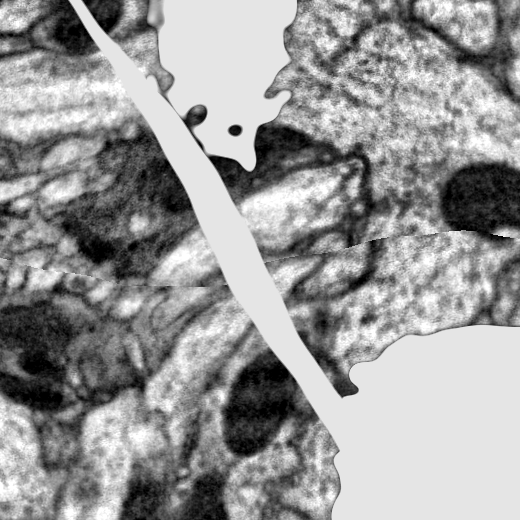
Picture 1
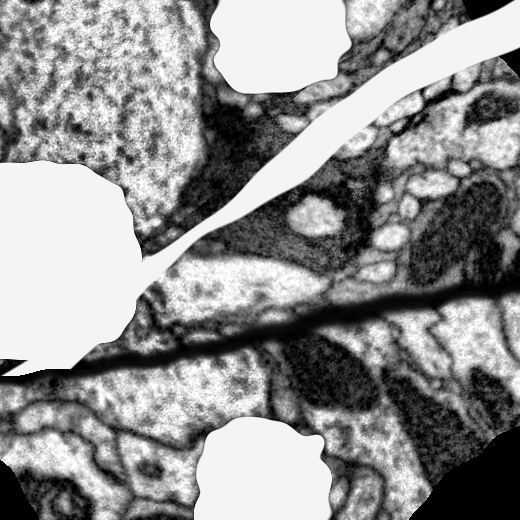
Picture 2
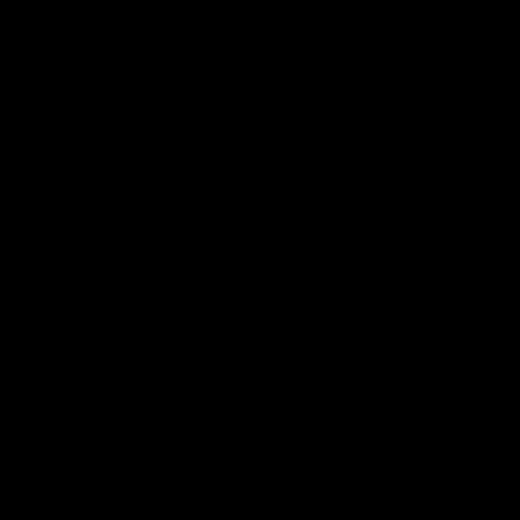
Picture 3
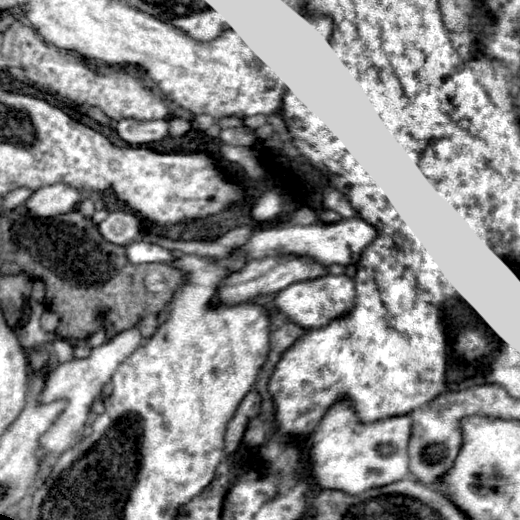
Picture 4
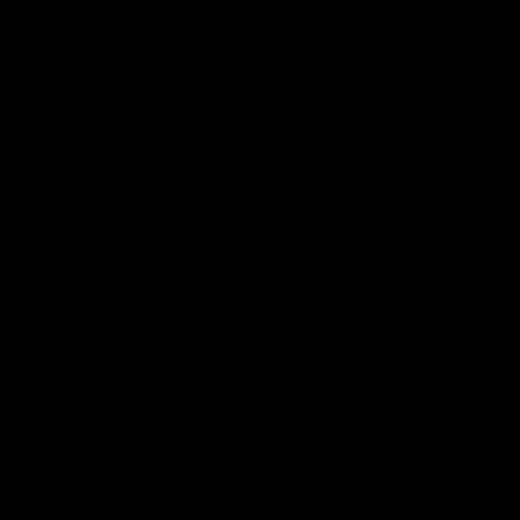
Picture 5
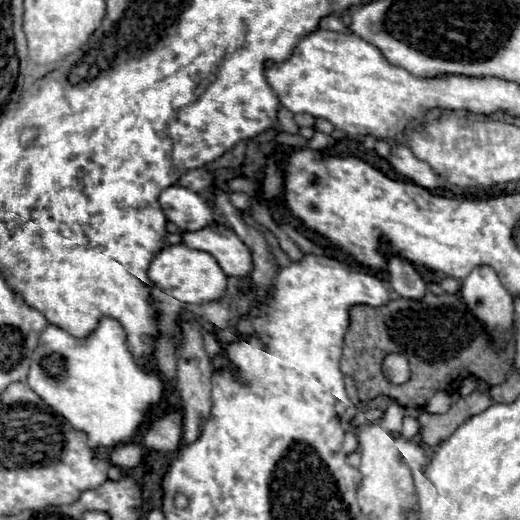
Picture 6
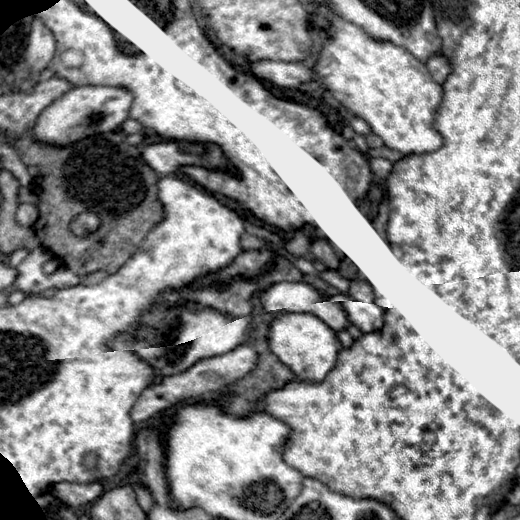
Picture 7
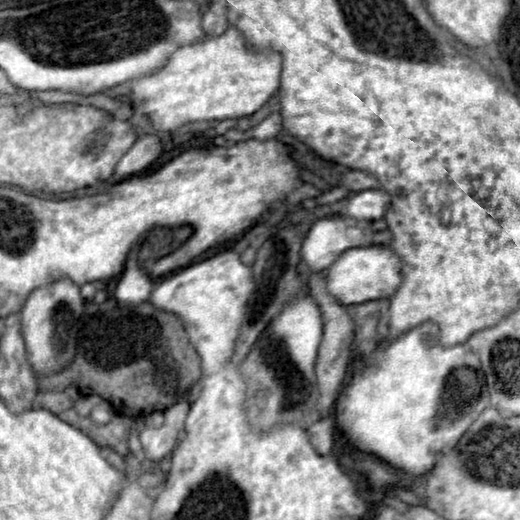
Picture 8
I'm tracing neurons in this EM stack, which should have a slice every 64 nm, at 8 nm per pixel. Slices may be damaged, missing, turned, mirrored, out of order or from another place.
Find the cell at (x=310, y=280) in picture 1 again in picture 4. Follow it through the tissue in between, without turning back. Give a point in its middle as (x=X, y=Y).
(x=313, y=304)

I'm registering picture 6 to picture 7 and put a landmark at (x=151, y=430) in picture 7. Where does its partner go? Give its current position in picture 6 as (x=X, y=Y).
(x=172, y=430)

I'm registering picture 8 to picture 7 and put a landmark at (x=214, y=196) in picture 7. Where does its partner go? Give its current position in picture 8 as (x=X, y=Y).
(x=193, y=263)

